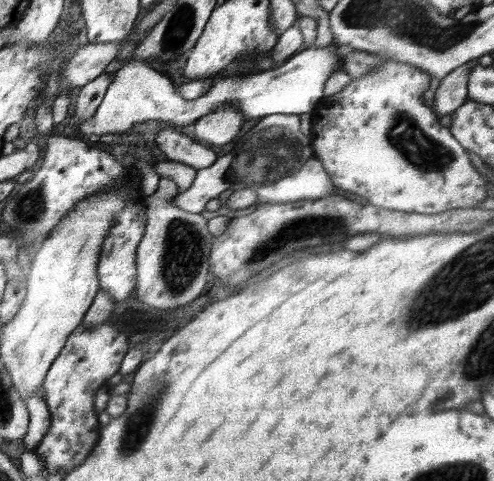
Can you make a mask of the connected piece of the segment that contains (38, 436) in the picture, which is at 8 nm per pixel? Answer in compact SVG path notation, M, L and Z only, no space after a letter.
M37 394L25 401L29 412L29 426L27 434L23 436L26 449L34 449L40 444L46 432L50 429L52 415L44 398Z

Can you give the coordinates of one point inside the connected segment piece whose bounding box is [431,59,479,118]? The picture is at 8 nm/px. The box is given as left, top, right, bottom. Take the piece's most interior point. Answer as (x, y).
(452, 91)

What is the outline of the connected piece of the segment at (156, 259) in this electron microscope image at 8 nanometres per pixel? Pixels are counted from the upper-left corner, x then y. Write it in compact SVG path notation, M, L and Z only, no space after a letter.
M160 177L157 190L141 199L146 207L146 226L136 247L136 300L154 310L172 310L196 300L207 288L210 252L214 238L208 235L207 220L173 203L178 186L168 177Z

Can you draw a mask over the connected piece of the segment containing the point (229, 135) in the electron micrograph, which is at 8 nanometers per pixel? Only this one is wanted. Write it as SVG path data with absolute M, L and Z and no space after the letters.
M222 106L210 114L200 116L188 130L199 143L224 146L233 140L242 128L246 116L234 106Z

